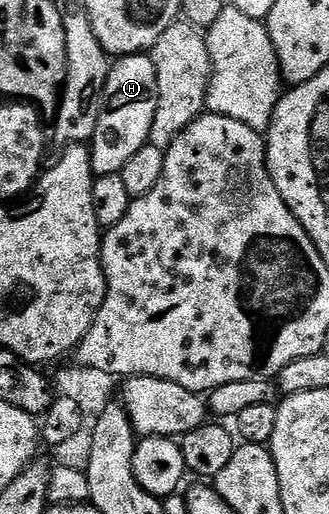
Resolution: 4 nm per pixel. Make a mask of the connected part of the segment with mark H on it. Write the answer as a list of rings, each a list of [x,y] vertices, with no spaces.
[[[124,55],[110,67],[99,99],[95,132],[89,141],[94,177],[120,173],[123,165],[140,148],[148,145],[155,108],[158,107],[157,98],[158,81],[150,55]]]

